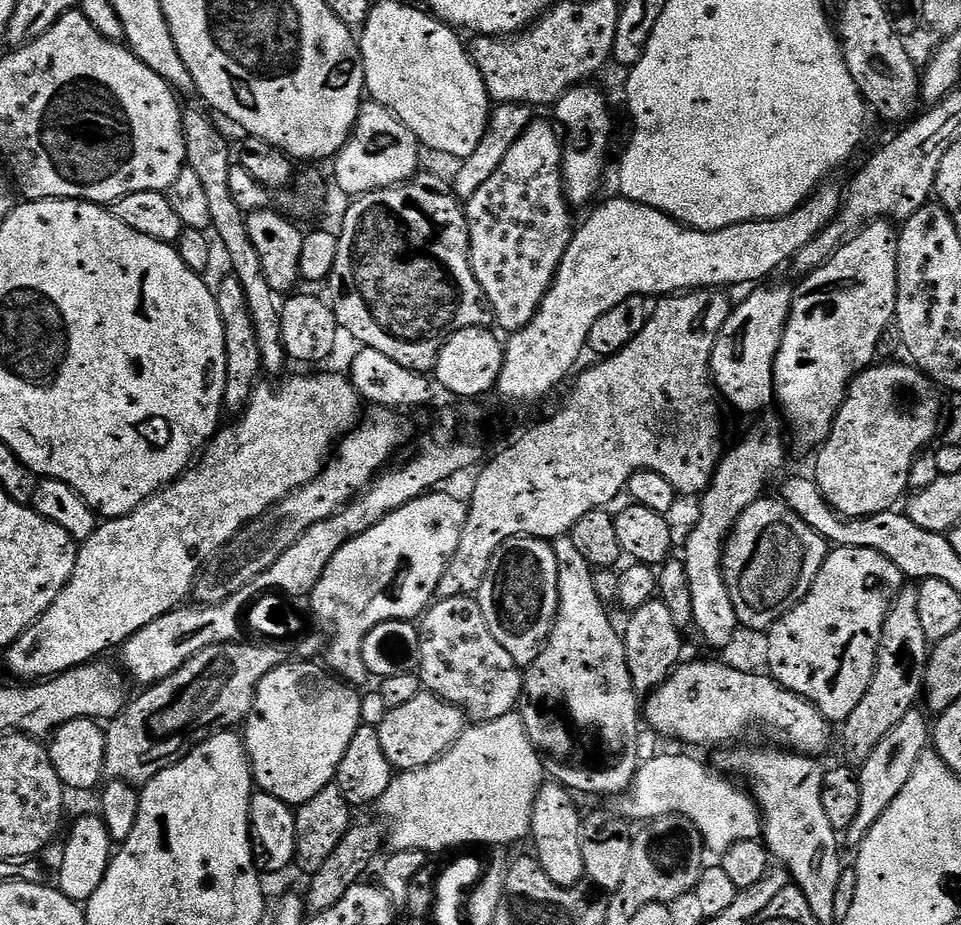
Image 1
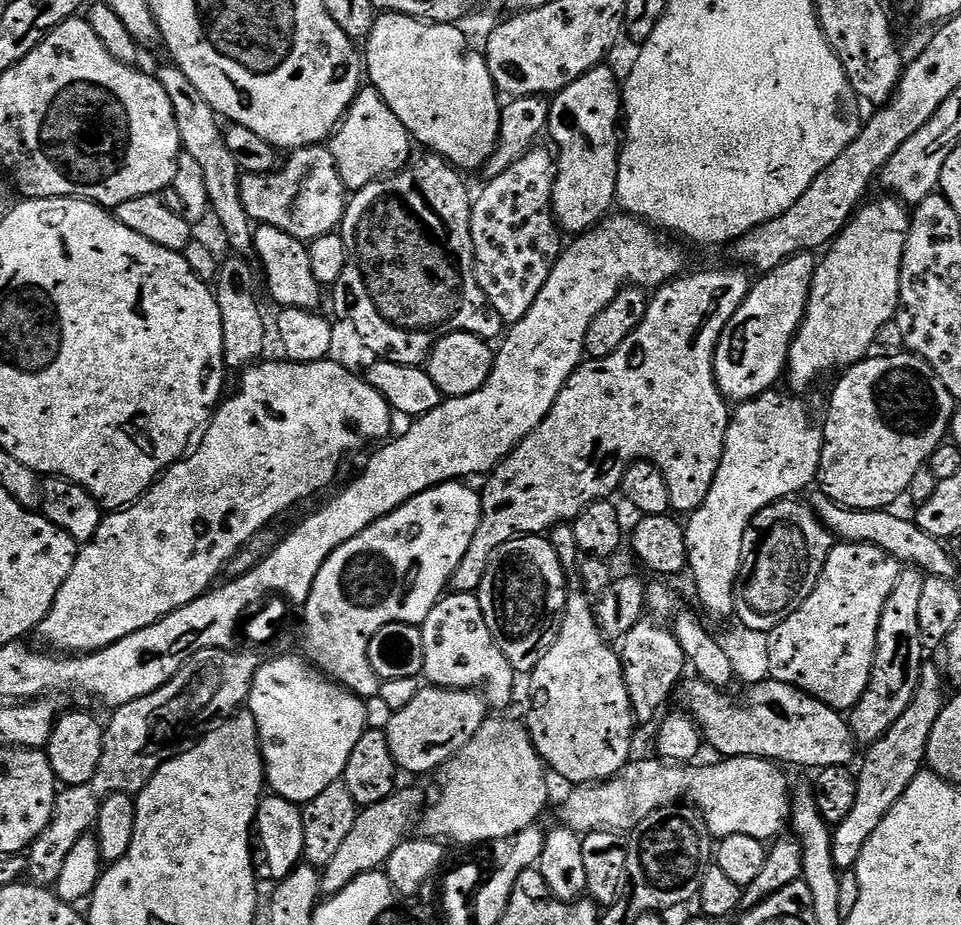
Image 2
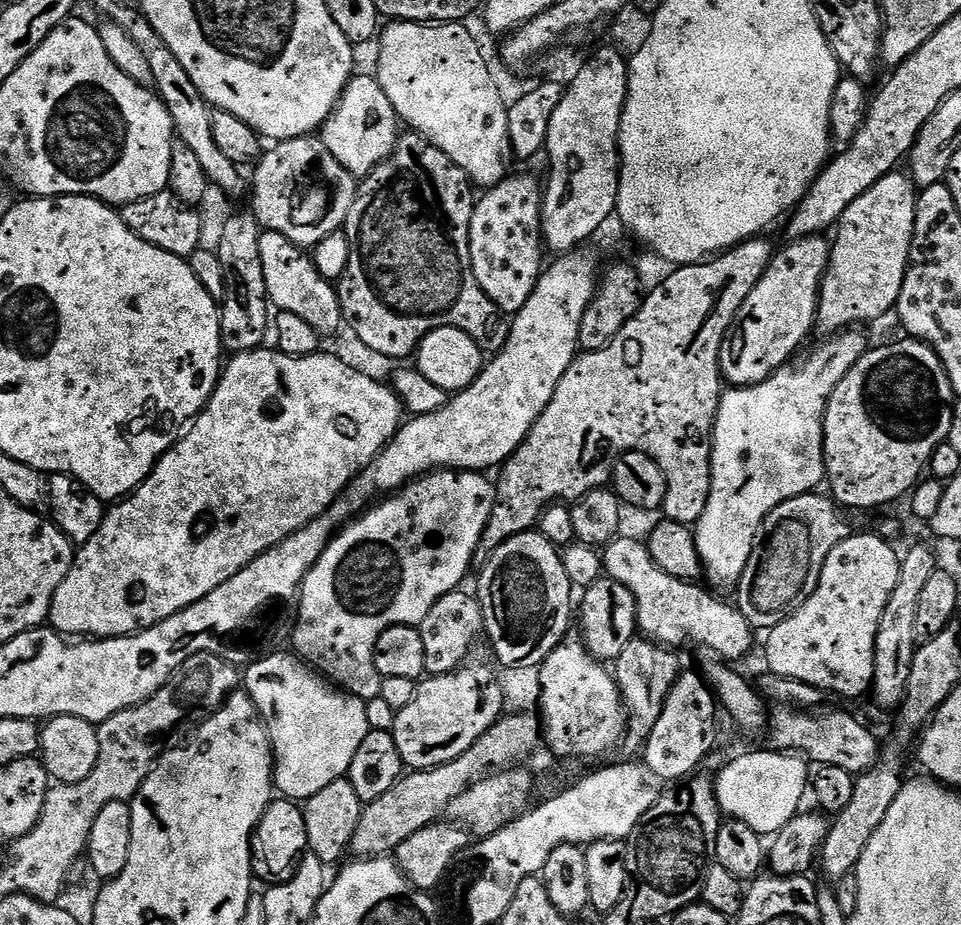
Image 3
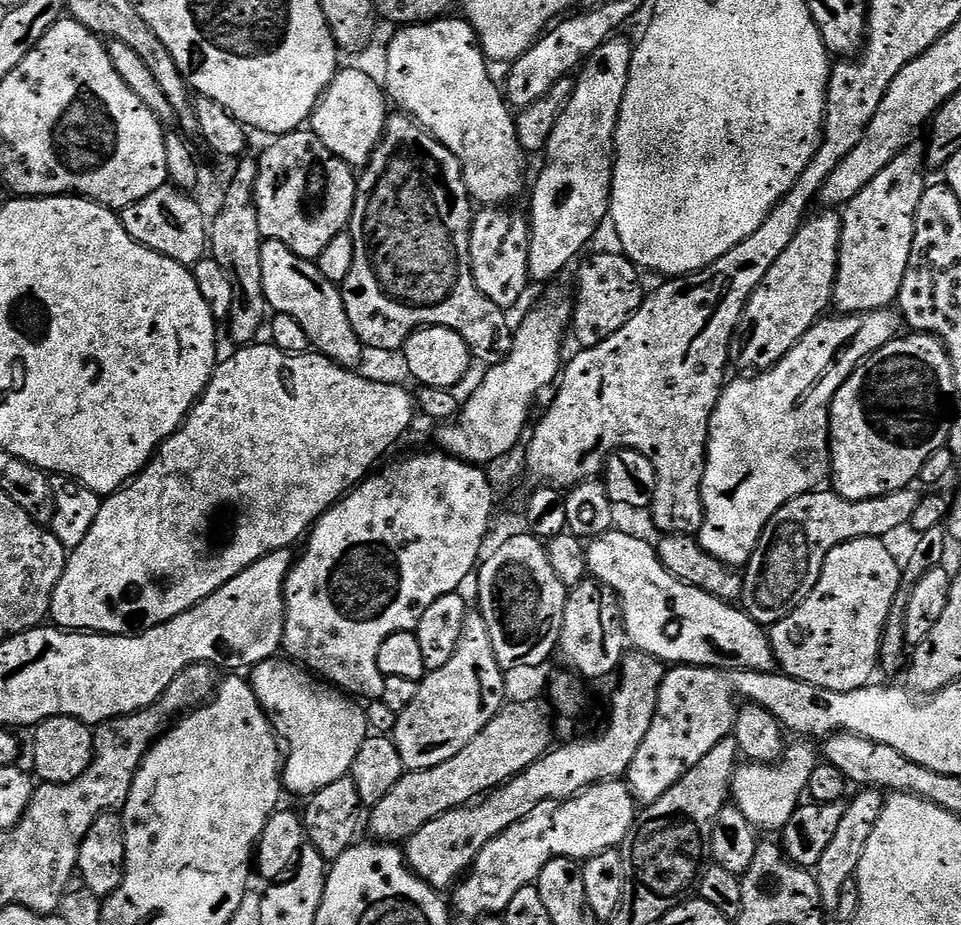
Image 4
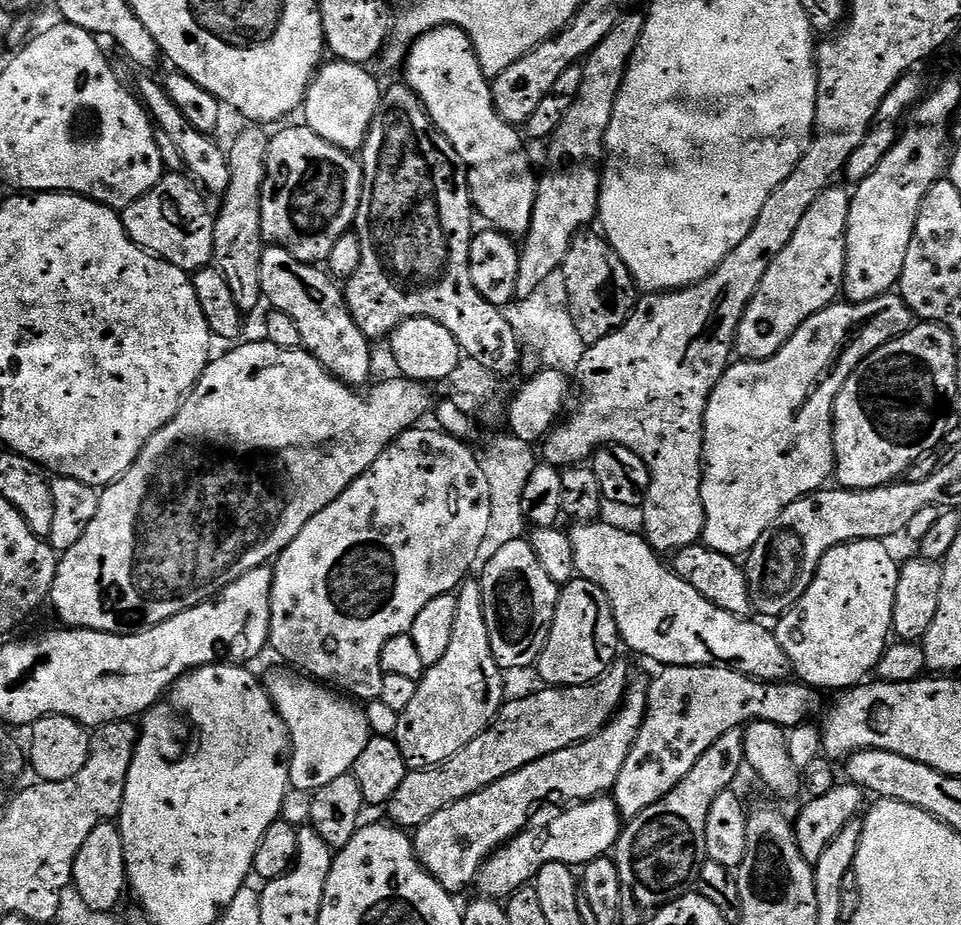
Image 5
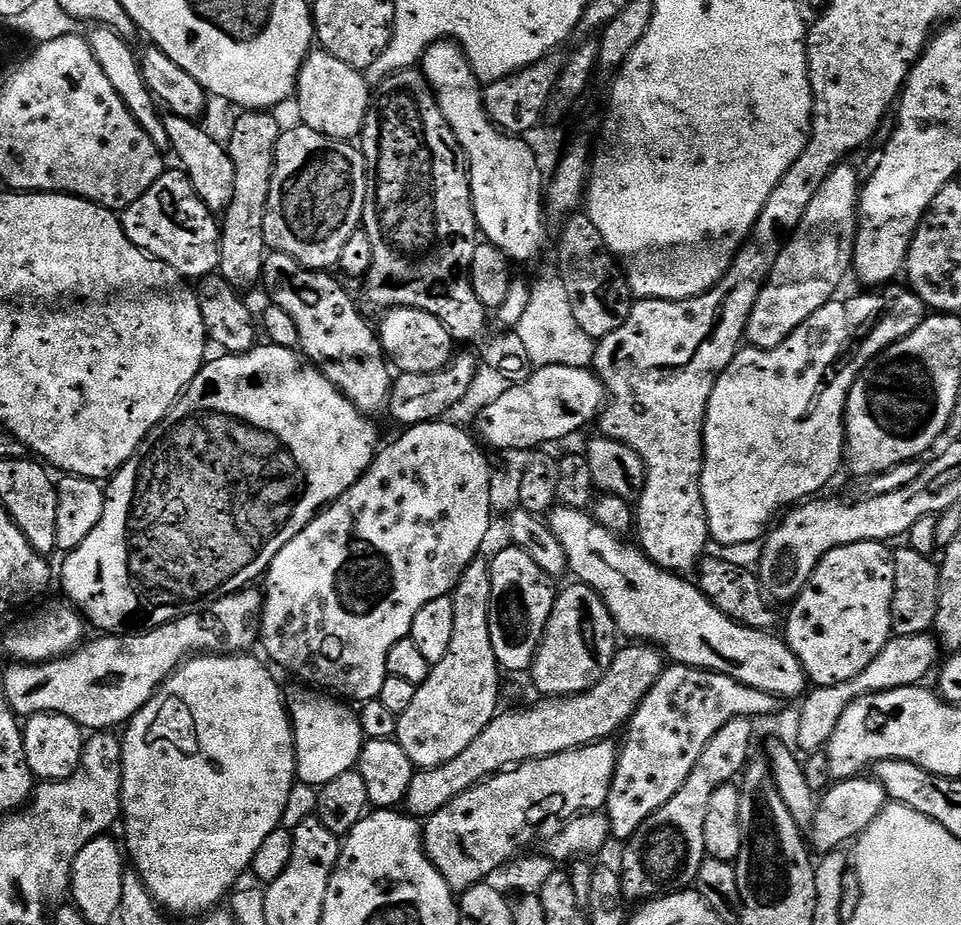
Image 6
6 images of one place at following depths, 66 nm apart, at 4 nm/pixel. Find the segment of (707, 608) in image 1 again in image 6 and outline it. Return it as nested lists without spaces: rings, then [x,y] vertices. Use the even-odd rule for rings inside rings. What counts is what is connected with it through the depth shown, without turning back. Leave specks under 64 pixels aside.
[[[884,286],[879,290],[868,290],[865,296],[852,296],[849,300],[834,298],[822,310],[818,310],[786,342],[782,342],[773,348],[754,348],[751,346],[741,347],[736,356],[726,366],[726,370],[718,378],[714,390],[710,394],[710,402],[704,419],[704,465],[700,475],[700,493],[708,519],[708,534],[713,541],[725,544],[728,548],[736,548],[739,544],[752,544],[765,535],[766,529],[773,523],[772,515],[779,508],[787,509],[789,506],[799,505],[809,498],[815,497],[832,479],[836,471],[842,468],[844,459],[844,411],[848,405],[848,391],[854,386],[854,382],[860,377],[860,371],[868,367],[880,353],[885,352],[892,344],[898,343],[913,332],[926,318],[924,303],[919,300],[916,293],[907,287]]]

